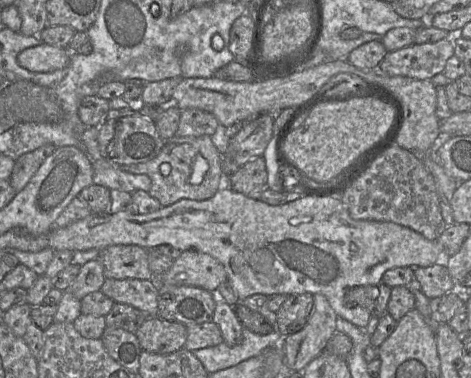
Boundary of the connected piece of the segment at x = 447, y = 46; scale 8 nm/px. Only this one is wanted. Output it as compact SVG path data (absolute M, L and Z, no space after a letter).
M452 35L450 39L442 39L434 43L414 43L410 46L388 52L379 64L379 68L388 75L431 80L437 74L443 73L447 60L453 55L455 55L455 51Z

